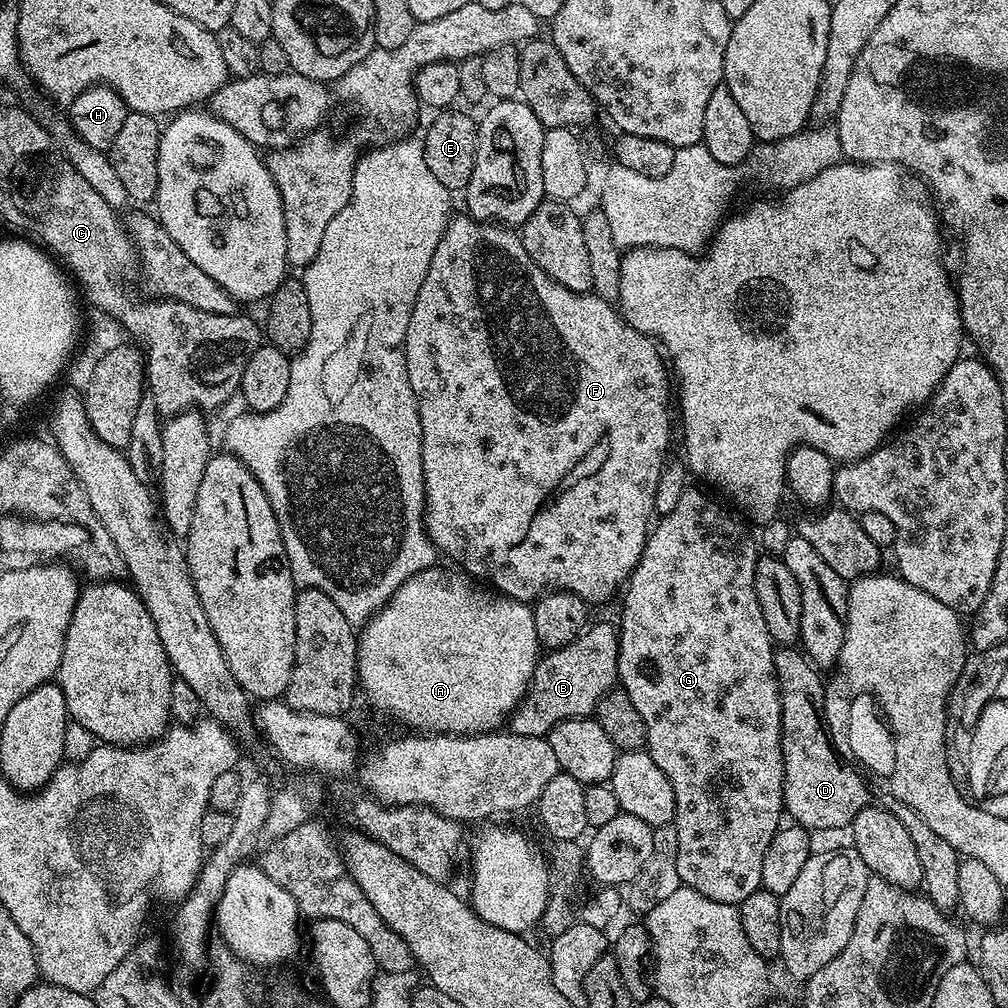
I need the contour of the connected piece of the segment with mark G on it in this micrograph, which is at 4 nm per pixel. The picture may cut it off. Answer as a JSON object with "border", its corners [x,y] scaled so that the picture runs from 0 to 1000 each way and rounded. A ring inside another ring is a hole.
{"border":[[[684,482],[677,494],[673,494],[673,502],[658,509],[654,515],[644,527],[635,557],[623,572],[617,587],[619,608],[616,609],[615,615],[613,614],[613,679],[621,688],[625,688],[625,696],[629,696],[633,708],[637,708],[637,716],[641,716],[643,749],[649,752],[653,764],[657,764],[657,768],[665,772],[665,780],[669,780],[669,816],[673,823],[673,871],[676,878],[688,881],[689,885],[708,895],[732,899],[740,891],[744,891],[744,887],[755,884],[756,847],[760,847],[764,831],[768,831],[770,822],[775,820],[774,810],[776,811],[778,806],[778,745],[774,739],[774,682],[770,676],[768,661],[768,636],[760,625],[760,613],[756,613],[756,605],[748,589],[752,544],[749,539],[746,541],[746,536],[738,525],[739,517],[729,516],[720,505],[713,504],[700,489],[693,488],[690,482]]]}

